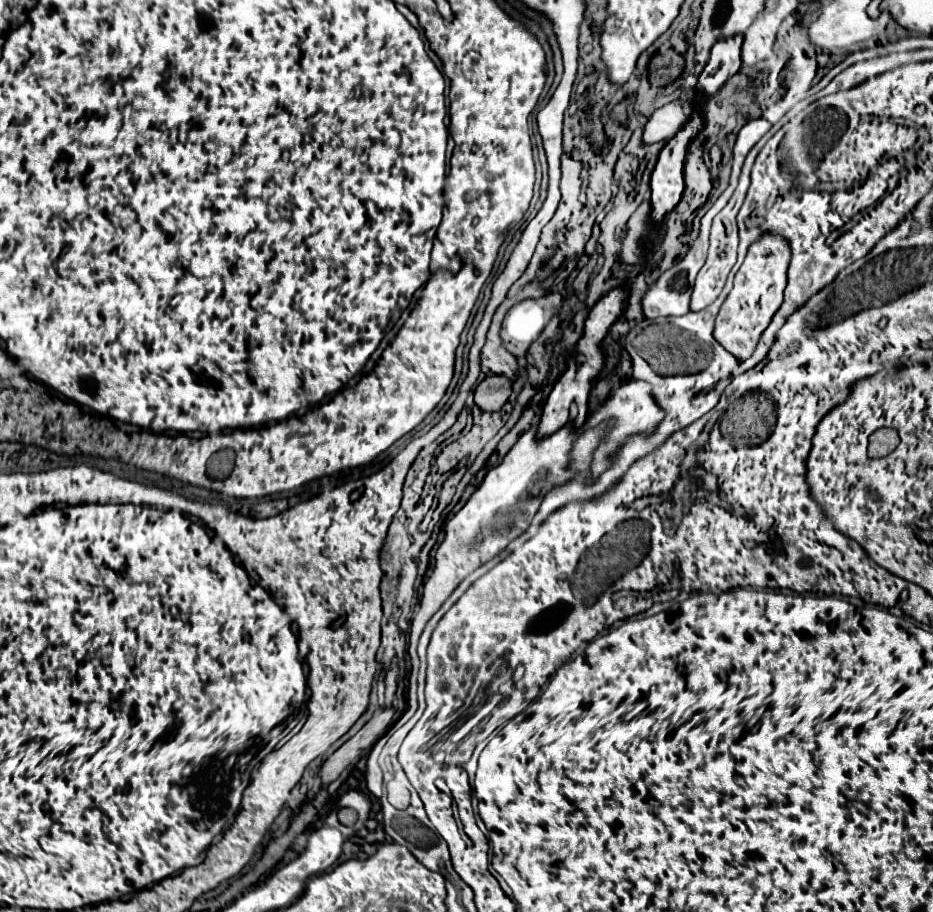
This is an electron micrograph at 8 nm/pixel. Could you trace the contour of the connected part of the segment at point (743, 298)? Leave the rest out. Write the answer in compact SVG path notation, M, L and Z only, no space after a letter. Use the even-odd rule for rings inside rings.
M762 233L758 241L748 249L744 265L736 273L734 289L726 297L716 317L714 337L722 343L726 351L730 351L740 361L748 359L758 345L760 335L770 325L772 317L780 309L784 301L784 285L788 285L788 267L792 259L790 243L780 233Z

